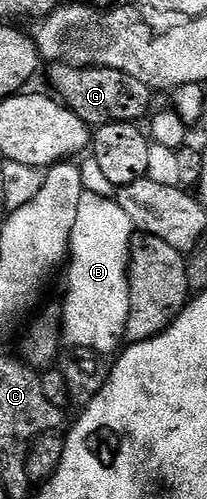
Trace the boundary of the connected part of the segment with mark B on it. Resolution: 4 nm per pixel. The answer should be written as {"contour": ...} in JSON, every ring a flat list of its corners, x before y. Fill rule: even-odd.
{"contour":[[92,156,83,159,78,168,85,193,79,198,79,214,75,214,75,226,69,239,69,289,65,292,61,326,66,345,110,354,116,353,125,340,129,317,129,243,135,229,131,218,127,218,113,199,116,188,104,176,99,162]]}

